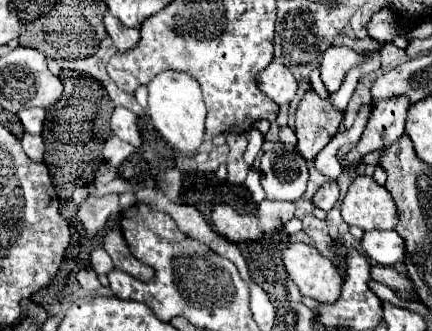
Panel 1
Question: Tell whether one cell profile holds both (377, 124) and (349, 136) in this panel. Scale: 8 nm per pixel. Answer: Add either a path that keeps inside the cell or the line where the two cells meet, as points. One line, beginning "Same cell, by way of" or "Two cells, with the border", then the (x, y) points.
Two cells, with the border (347, 148), (359, 142), (359, 138), (361, 138), (361, 134), (365, 130), (365, 124), (367, 124), (367, 120), (371, 116), (371, 108), (373, 106)

